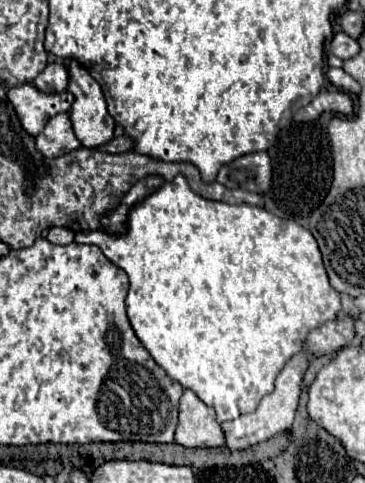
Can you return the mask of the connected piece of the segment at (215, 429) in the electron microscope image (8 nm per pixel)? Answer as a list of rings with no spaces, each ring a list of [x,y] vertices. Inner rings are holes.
[[[191,389],[183,391],[179,407],[179,427],[175,441],[183,447],[221,447],[225,431],[217,421],[215,409],[205,405]]]

